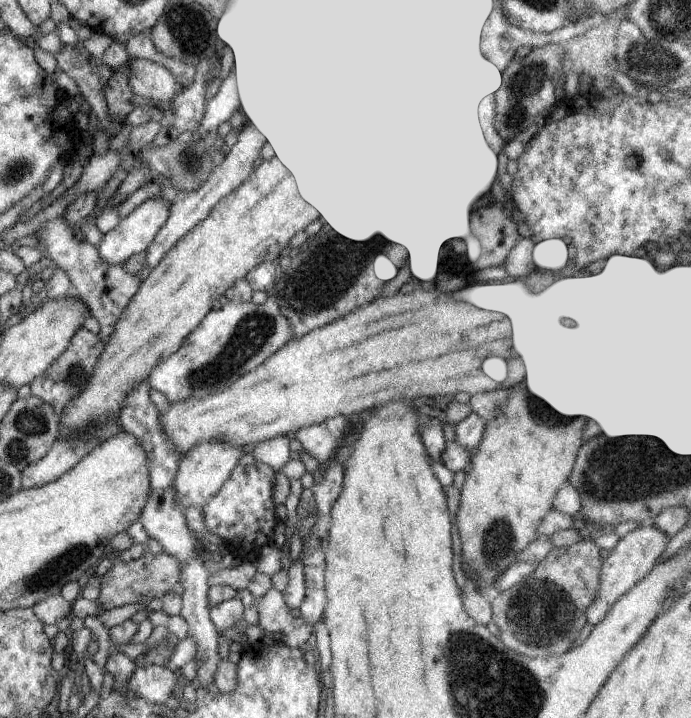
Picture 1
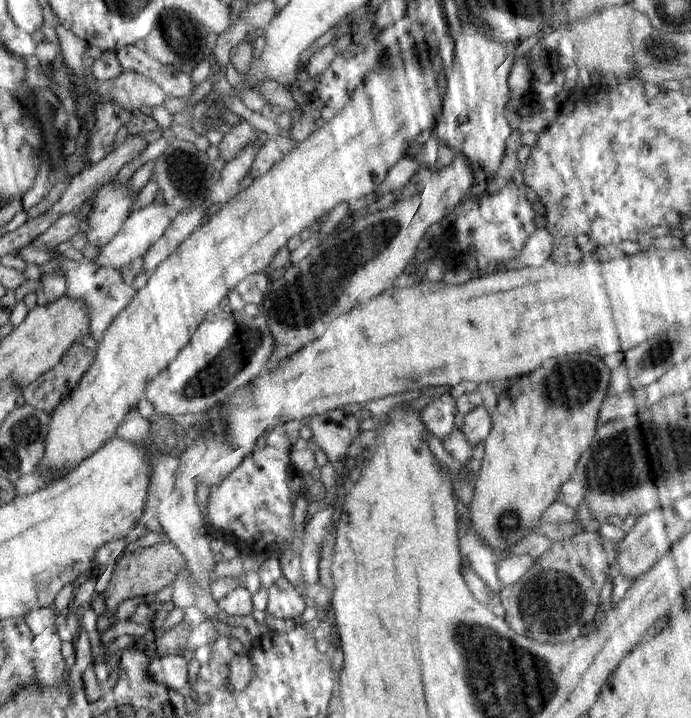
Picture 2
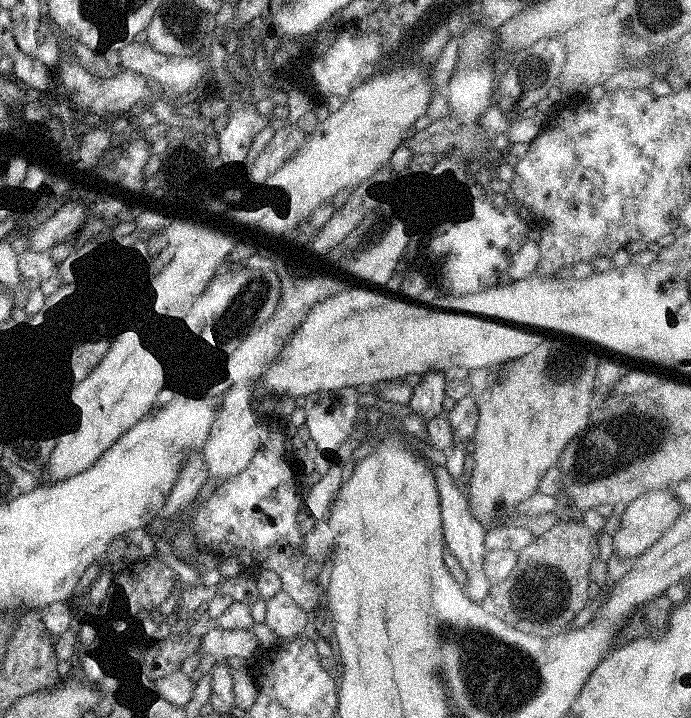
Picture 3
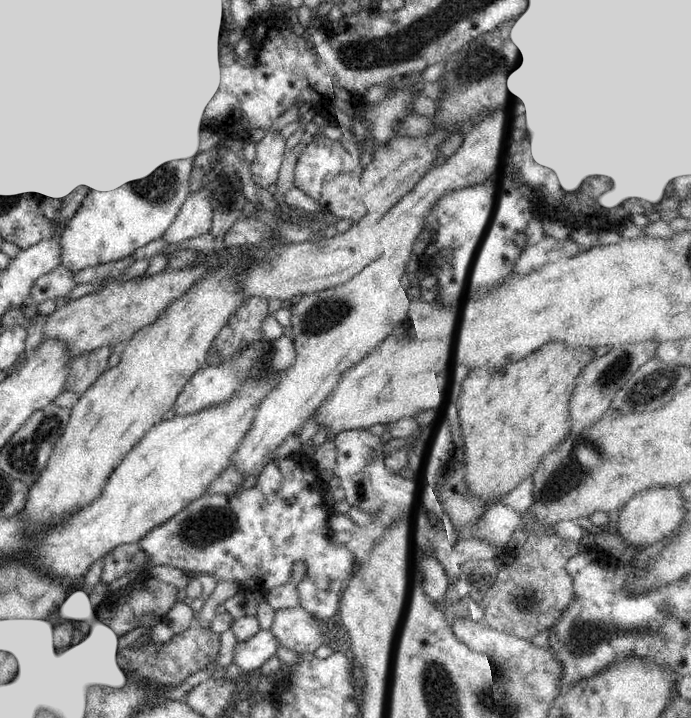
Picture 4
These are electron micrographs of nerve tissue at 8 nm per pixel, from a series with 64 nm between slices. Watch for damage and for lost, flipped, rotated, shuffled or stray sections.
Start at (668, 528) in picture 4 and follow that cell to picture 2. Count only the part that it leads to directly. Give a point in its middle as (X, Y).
(655, 534)

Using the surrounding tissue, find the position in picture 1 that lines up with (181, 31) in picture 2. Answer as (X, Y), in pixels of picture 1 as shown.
(190, 20)

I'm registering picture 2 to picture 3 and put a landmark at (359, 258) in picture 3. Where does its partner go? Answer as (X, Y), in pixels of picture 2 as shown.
(362, 260)

